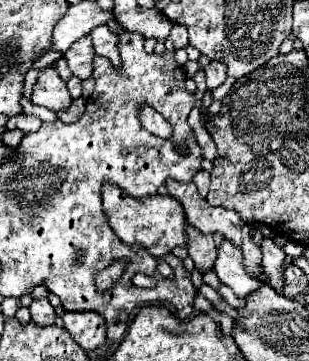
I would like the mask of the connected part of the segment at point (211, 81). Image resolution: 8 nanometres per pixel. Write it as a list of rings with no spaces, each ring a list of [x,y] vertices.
[[[212,61],[204,69],[204,73],[206,73],[206,85],[208,85],[210,91],[216,89],[218,85],[222,85],[226,81],[226,67],[222,63],[218,63],[218,61]]]

